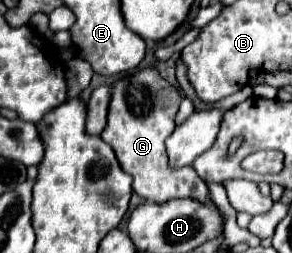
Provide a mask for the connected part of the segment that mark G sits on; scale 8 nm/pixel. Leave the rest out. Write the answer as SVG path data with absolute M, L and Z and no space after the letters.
M147 67L117 79L111 85L111 91L107 127L103 129L101 139L113 147L121 169L133 177L133 191L153 203L165 203L177 197L209 203L209 189L192 166L175 170L167 165L165 139L175 129L175 115L181 103L179 89L167 83L155 67Z

